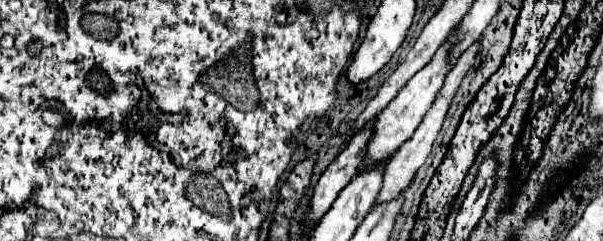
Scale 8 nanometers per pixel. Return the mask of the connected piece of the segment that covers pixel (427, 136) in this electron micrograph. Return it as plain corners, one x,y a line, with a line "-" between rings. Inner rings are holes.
476,41
474,45
470,45
470,49
466,49
466,53
462,53
462,57
458,57
458,63
454,65
454,69
450,71
450,75
446,77
444,87
440,89
440,93
438,93
436,101
434,101
432,109
426,113
426,117
424,117
424,119
422,119
422,123
416,127
414,135
412,135
412,137
410,137
410,139
402,145
402,149
398,149
398,153
394,153
394,157
390,159
390,165
386,165
386,169
384,169
384,185
382,185
380,193
378,193
376,203
390,201
390,199
398,197
398,195
400,195
400,193
402,193
402,191
410,185
410,181
414,179
416,171
424,165
424,161
426,161
426,157
428,157
428,153
430,153
430,149
432,149
434,139
436,139
436,135
438,135
438,133
440,133
440,129
442,129
444,117
446,117
446,113
448,113
448,109
450,109
450,103
452,103
452,99
454,99
454,95
456,95
456,91
458,91
458,87
460,87
462,79
464,79
464,77
466,77
466,73
474,67
474,61
476,61
478,51
480,51
480,41

